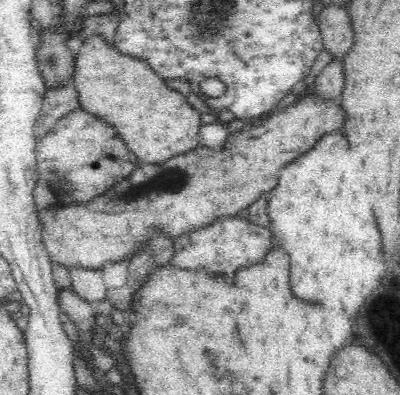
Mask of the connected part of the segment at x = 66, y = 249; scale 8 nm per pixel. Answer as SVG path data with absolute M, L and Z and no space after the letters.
M308 90L297 96L295 102L281 111L274 110L272 113L247 120L240 129L228 133L223 147L218 150L199 145L195 149L190 149L185 153L170 157L158 164L143 163L138 165L127 177L113 184L105 193L97 195L97 197L95 197L93 201L89 201L87 205L77 203L77 205L59 205L53 210L49 210L49 206L39 209L39 220L41 220L41 224L43 224L41 238L43 238L43 244L45 244L45 248L47 248L47 254L49 254L49 258L51 258L52 262L57 262L67 268L69 266L79 266L91 269L97 268L99 270L107 262L116 262L131 254L136 254L138 249L144 246L148 235L157 228L159 228L159 230L167 230L167 234L169 234L171 238L176 239L176 237L179 237L179 235L185 233L187 230L194 230L201 226L206 226L208 223L215 221L215 219L221 219L221 217L235 217L238 215L238 211L249 207L249 205L257 201L257 199L266 196L267 193L279 183L279 171L281 171L282 167L285 167L285 165L288 165L300 155L303 155L308 149L311 149L324 133L341 130L345 121L347 121L347 112L341 108L339 101L321 98L321 96L317 96L317 94Z

